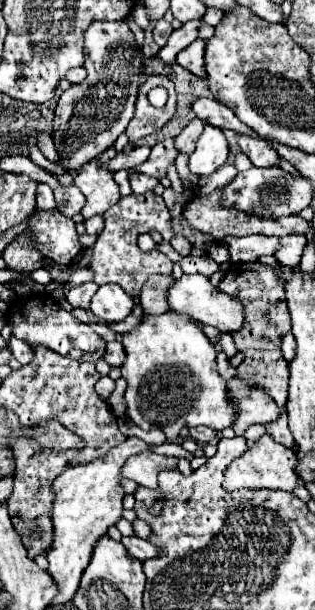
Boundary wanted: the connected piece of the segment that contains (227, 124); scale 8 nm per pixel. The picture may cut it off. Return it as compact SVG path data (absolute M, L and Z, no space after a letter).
M199 98L193 102L193 112L197 118L209 122L211 126L223 128L223 130L233 130L239 134L247 134L251 138L259 138L257 132L253 132L247 124L243 124L227 106L215 102L215 100L207 100L207 98Z

